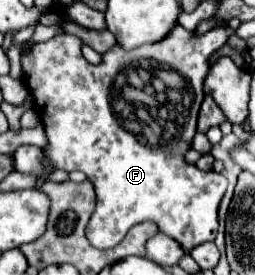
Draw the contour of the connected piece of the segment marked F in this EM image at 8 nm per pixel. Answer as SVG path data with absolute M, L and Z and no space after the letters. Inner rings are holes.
M177 23L175 31L171 31L171 35L163 39L163 43L149 43L135 51L123 51L119 45L115 45L103 55L103 61L99 65L91 65L81 55L81 39L77 35L61 31L49 41L33 43L31 51L27 51L27 55L21 55L23 77L33 95L33 107L39 113L49 139L49 147L45 149L45 153L57 169L79 169L95 185L97 209L87 225L87 239L93 247L115 247L125 237L125 233L141 221L159 225L159 231L175 239L185 251L191 251L205 241L215 241L219 227L219 203L227 191L227 179L221 173L201 171L195 165L187 165L183 161L183 155L191 147L191 139L197 129L197 113L205 97L203 83L209 71L207 57L223 47L229 35L231 33L217 33L217 29L197 35ZM113 107L181 107L175 137L165 145L151 147L149 143L127 131L117 113L113 117Z

